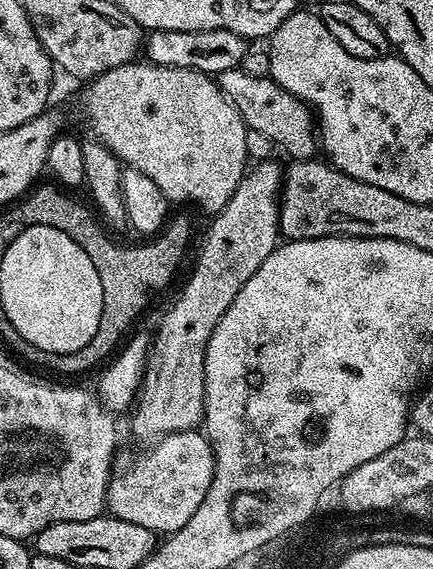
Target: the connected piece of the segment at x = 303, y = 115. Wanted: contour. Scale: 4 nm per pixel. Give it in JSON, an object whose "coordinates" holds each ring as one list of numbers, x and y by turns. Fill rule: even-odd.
{"coordinates":[[238,67,216,74,215,80,223,95,227,95,229,102,239,111,246,126,254,134,257,132,259,136,282,145,290,153,290,158,298,161,310,160,316,154,313,152,318,152,319,133,315,128,312,108,295,95,291,95,291,91,279,87,279,83,275,83,272,77,251,75,243,67]]}

